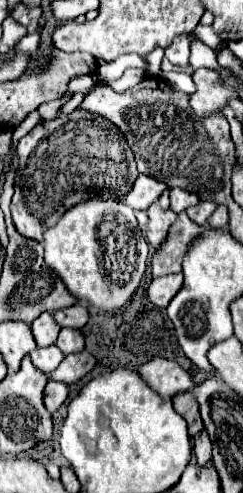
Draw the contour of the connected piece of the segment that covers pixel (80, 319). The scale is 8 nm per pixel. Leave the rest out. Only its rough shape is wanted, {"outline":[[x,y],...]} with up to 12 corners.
{"outline":[[84,305],[54,311],[60,327],[82,329],[88,321]]}

